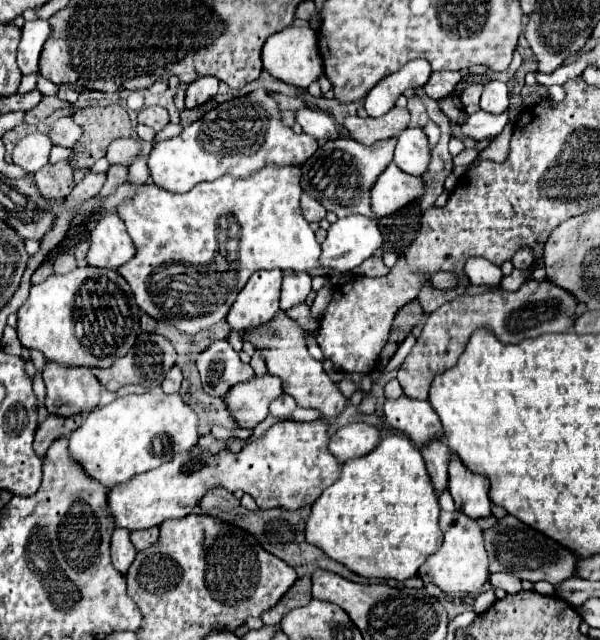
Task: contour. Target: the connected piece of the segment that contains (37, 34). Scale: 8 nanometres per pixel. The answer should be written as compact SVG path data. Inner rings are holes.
M35 19L35 21L27 21L23 25L23 35L21 35L21 43L19 43L19 51L17 51L17 63L23 75L31 75L37 73L37 63L39 63L39 55L43 49L45 39L49 37L51 29L47 21Z

